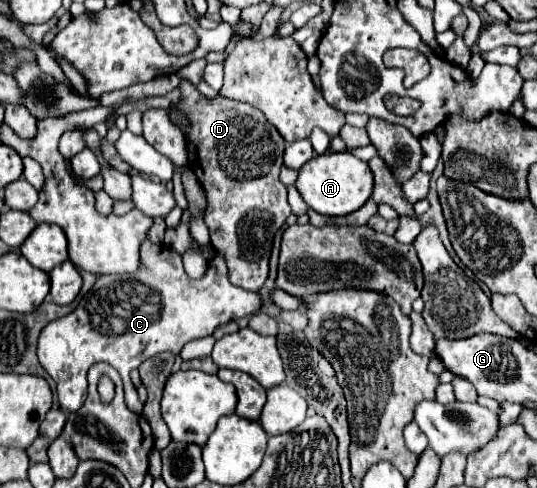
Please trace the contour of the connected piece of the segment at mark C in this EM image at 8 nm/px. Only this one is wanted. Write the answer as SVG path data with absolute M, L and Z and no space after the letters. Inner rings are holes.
M149 241L141 243L141 263L137 273L99 275L71 315L51 321L41 331L37 355L43 369L57 383L57 395L63 409L77 411L85 403L89 367L95 361L107 361L123 377L127 407L141 413L143 405L129 381L129 373L135 367L161 351L179 353L185 343L211 335L217 327L257 313L259 309L259 295L231 285L225 261L219 255L209 261L209 271L199 281L187 277L183 261L175 251ZM91 321L113 321L113 335L101 333ZM63 373L69 373L69 377Z

